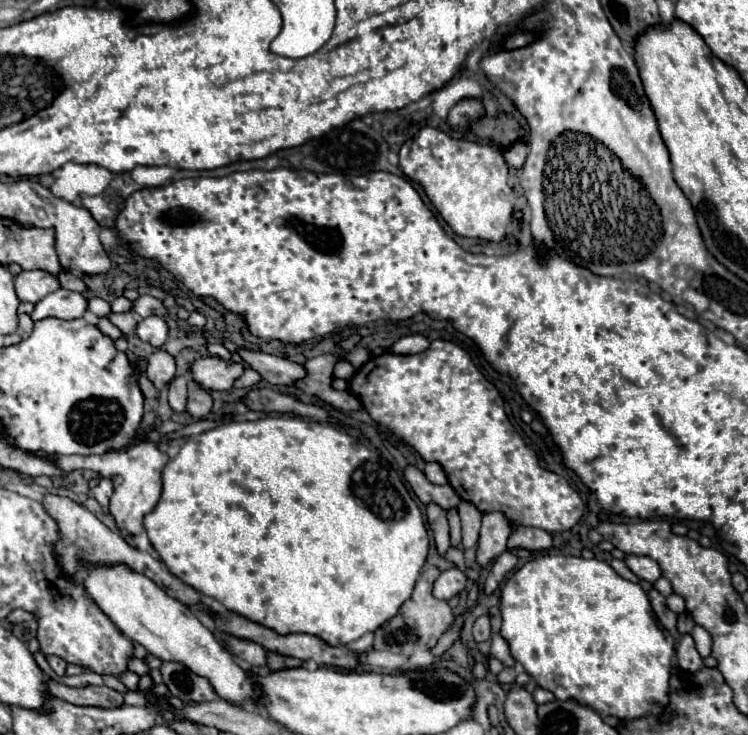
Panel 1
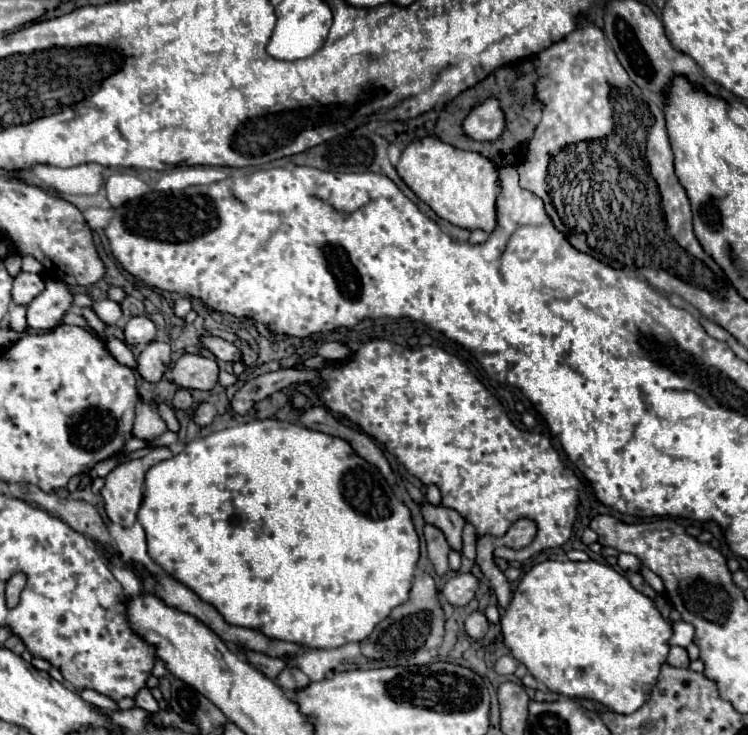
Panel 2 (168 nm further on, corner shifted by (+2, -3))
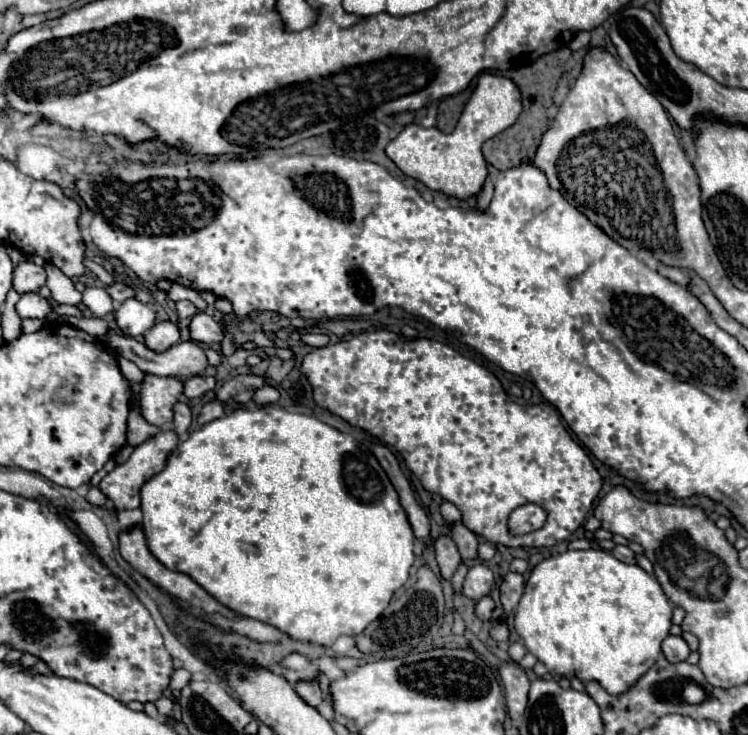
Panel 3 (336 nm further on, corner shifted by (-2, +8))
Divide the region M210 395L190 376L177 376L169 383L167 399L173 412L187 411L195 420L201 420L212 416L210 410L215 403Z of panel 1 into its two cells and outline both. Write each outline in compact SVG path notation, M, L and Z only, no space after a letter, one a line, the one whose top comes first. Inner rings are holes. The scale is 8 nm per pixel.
M177 376L169 383L167 399L173 412L187 411L187 379L185 376Z
M190 376L187 379L187 413L195 420L206 419L212 414L212 405L215 403L209 390L204 389Z

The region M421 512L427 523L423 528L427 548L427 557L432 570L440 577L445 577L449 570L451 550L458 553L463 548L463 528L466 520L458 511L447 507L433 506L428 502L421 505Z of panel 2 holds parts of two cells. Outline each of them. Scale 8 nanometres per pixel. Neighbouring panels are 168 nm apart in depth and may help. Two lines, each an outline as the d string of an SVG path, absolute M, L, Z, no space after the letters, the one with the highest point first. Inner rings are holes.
M428 502L421 505L421 512L427 524L434 525L434 527L442 531L451 550L461 553L463 528L466 523L462 515L458 514L458 511L454 511L454 509L443 507L442 504L433 506Z
M426 524L423 528L427 548L427 557L431 562L432 570L440 577L445 577L449 570L449 554L451 548L446 541L442 531L434 525Z

